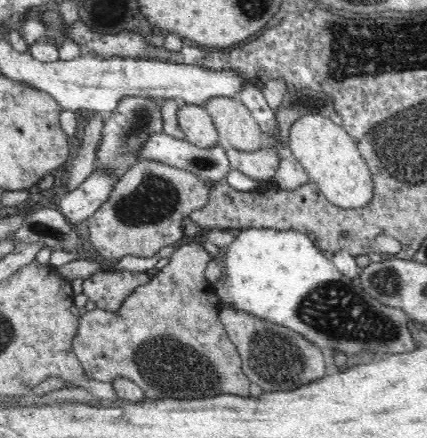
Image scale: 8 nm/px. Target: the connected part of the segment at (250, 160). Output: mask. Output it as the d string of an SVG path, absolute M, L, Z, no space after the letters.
M267 146L259 154L241 154L241 152L229 150L227 160L231 164L231 170L241 172L249 180L257 180L257 182L265 182L265 184L269 184L273 180L275 172L279 168L277 152L267 150Z

